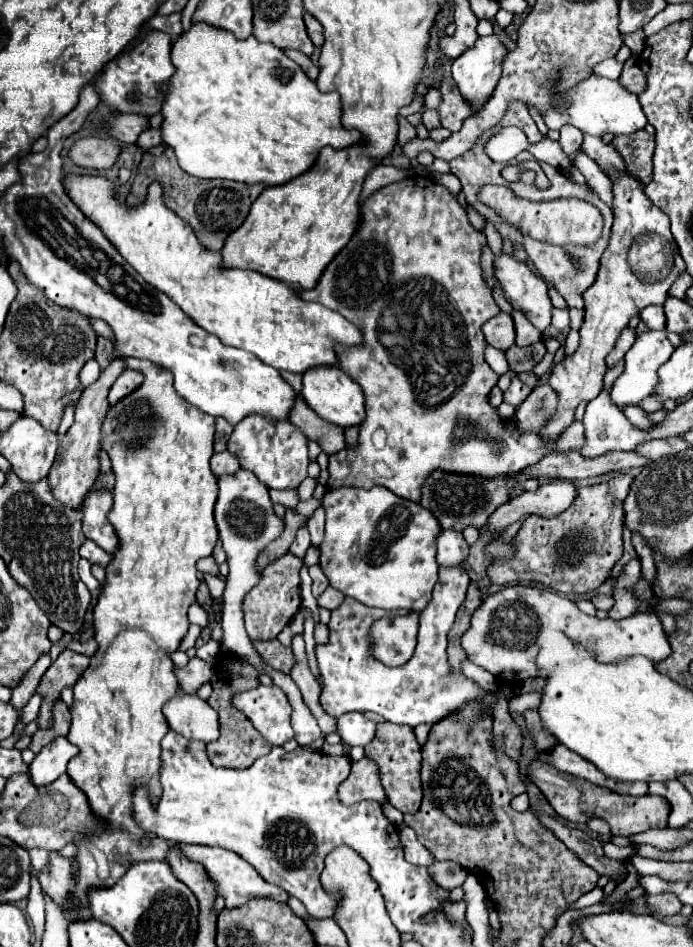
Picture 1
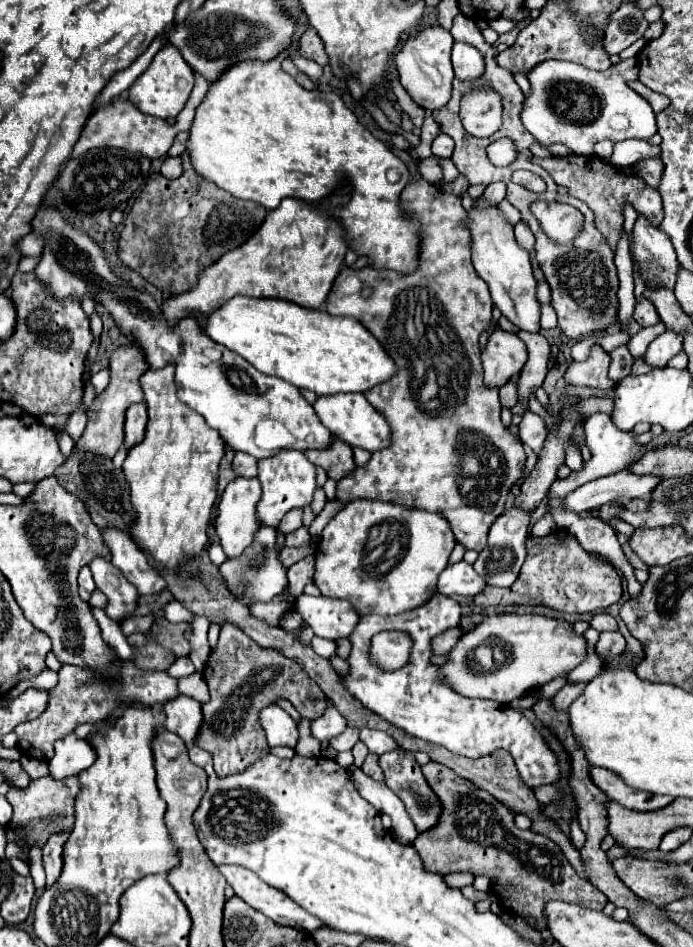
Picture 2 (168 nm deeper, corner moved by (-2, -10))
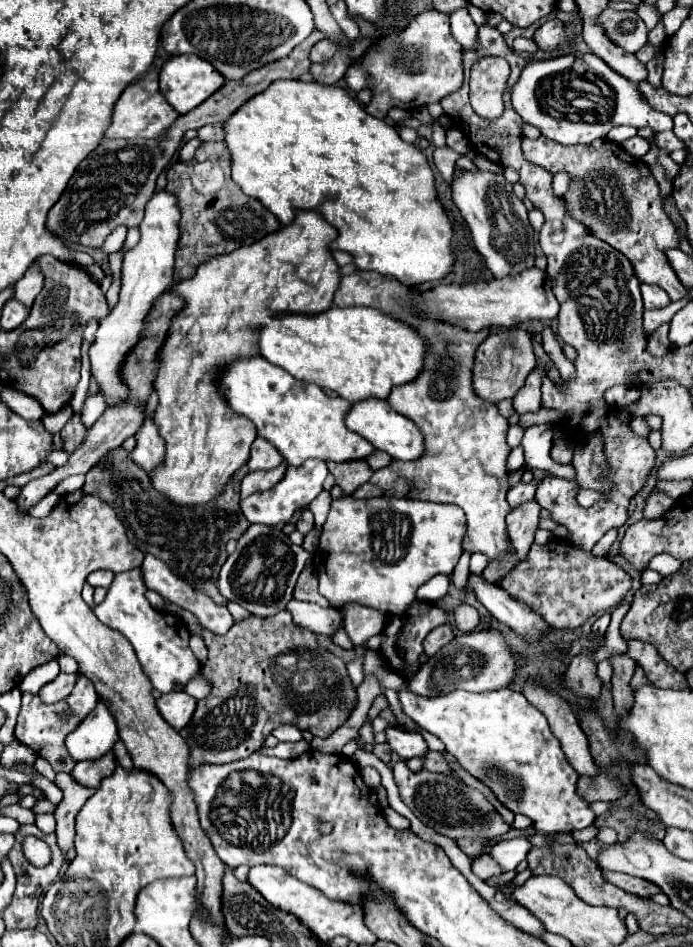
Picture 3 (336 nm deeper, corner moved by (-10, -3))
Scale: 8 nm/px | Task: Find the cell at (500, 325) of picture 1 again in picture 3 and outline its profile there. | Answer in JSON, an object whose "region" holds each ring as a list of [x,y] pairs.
{"region":[[[516,326],[514,330],[492,332],[476,350],[474,362],[474,390],[480,398],[488,402],[500,402],[504,398],[514,398],[518,388],[522,388],[526,376],[536,366],[532,338],[526,330]]]}

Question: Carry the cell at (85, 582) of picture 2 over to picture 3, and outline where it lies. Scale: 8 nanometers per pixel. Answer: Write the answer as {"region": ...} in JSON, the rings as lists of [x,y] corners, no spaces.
{"region":[[[96,570],[96,572],[92,572],[88,576],[86,582],[90,586],[104,586],[104,588],[108,588],[112,584],[112,578],[114,578],[114,572],[110,572],[110,570]]]}

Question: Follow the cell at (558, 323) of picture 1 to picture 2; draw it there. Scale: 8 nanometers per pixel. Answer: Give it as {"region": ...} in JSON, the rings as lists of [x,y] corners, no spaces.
{"region":[[[540,305],[542,309],[542,327],[544,329],[554,329],[556,327],[556,313],[550,305]]]}

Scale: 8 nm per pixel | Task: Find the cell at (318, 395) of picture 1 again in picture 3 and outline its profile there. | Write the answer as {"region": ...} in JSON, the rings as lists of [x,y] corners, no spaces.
{"region":[[[368,398],[366,402],[354,402],[350,406],[350,410],[346,412],[344,422],[346,422],[346,426],[352,432],[356,432],[362,438],[366,438],[376,450],[388,452],[392,458],[398,458],[398,460],[416,460],[424,452],[424,438],[422,438],[420,430],[406,416],[398,414],[396,410],[392,410],[392,406],[386,400]]]}

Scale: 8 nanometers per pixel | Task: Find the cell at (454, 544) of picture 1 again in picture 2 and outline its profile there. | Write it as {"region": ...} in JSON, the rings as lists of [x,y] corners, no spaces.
{"region":[[[460,561],[456,565],[448,565],[438,579],[438,593],[442,595],[478,595],[486,589],[486,581],[468,565]]]}

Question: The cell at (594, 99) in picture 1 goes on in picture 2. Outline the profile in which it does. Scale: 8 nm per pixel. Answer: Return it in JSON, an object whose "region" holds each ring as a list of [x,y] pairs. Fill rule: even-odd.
{"region":[[[626,59],[606,71],[592,71],[570,61],[542,61],[530,71],[530,93],[522,105],[522,125],[540,141],[542,147],[562,143],[578,155],[592,155],[594,145],[602,139],[650,139],[656,131],[656,115],[646,99],[628,87],[630,77],[638,75],[638,61]],[[586,93],[586,107],[592,113],[584,125],[568,117],[568,107]]]}

